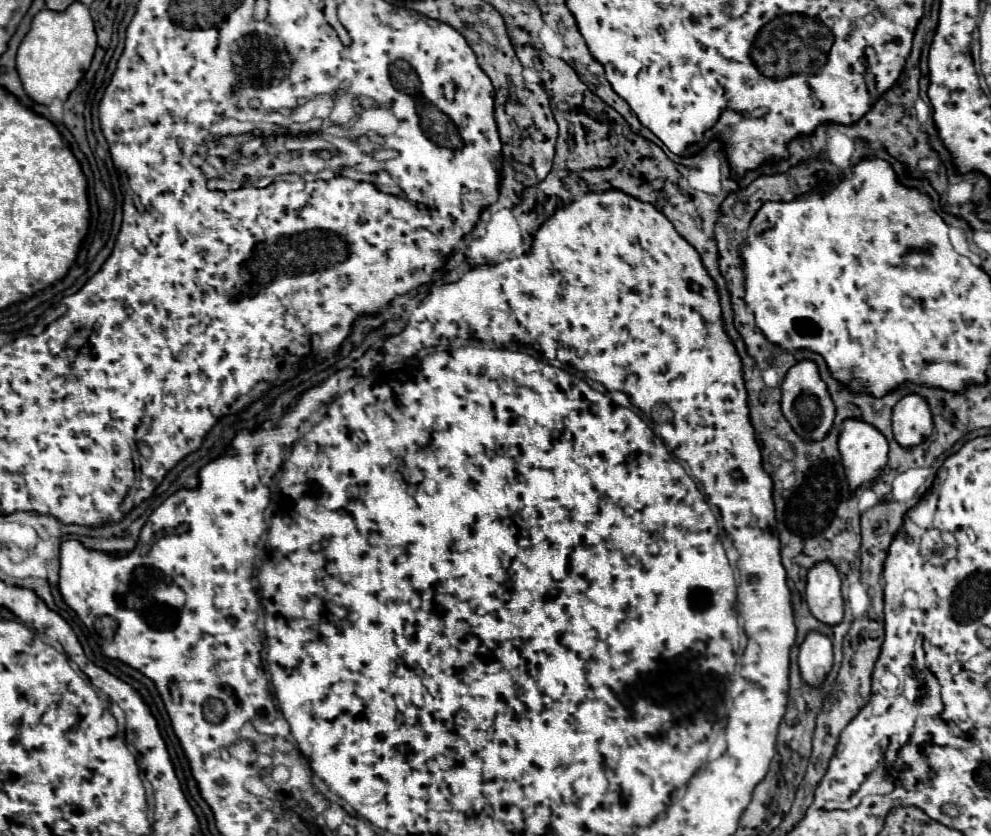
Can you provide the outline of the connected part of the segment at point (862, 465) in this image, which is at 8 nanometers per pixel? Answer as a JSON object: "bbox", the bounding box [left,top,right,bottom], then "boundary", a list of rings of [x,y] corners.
{"bbox":[839,418,887,490],"boundary":[[[847,418],[839,434],[839,452],[851,490],[873,482],[887,464],[887,440],[871,424]]]}

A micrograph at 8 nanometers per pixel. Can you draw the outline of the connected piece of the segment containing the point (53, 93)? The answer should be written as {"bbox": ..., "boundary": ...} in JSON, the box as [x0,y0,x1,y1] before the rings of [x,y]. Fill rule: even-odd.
{"bbox":[17,2,97,106],"boundary":[[[73,2],[67,10],[41,10],[33,22],[31,30],[23,38],[17,50],[17,72],[21,76],[23,88],[31,100],[49,106],[55,98],[65,100],[69,92],[79,84],[81,76],[87,72],[93,52],[97,46],[97,36],[89,8],[81,2]]]}

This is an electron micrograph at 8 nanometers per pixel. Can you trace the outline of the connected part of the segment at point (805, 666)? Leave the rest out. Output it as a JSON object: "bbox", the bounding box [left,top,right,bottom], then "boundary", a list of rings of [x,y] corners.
{"bbox":[799,632,833,686],"boundary":[[[809,632],[799,646],[799,670],[809,686],[819,686],[833,666],[831,640],[821,632]]]}

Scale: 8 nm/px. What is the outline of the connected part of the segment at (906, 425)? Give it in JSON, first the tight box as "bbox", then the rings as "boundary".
{"bbox":[893,394,933,444],"boundary":[[[919,394],[903,396],[893,408],[893,434],[899,444],[921,444],[933,432],[933,416],[929,404]]]}

